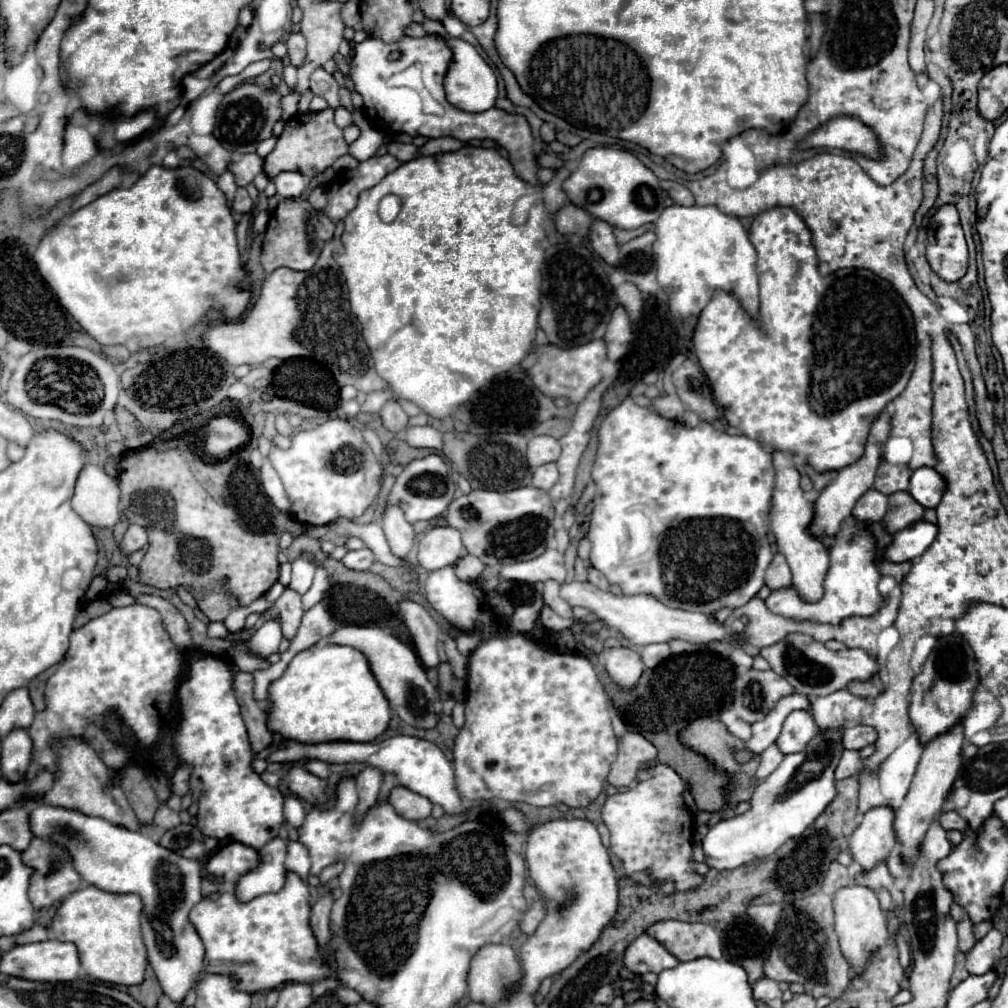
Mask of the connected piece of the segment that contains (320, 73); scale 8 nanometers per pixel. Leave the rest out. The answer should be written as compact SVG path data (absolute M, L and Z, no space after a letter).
M319 68L319 70L315 70L315 72L311 74L311 90L313 90L313 94L325 98L327 104L329 104L333 110L339 106L339 96L337 96L339 86L337 86L335 78L333 78L329 72L325 72L323 68Z

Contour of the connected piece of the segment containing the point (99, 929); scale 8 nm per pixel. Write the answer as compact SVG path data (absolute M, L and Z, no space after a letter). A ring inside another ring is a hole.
M85 886L73 894L69 894L61 906L55 910L55 916L51 920L51 932L57 940L69 940L77 946L79 960L87 976L101 980L101 982L111 982L111 984L141 984L145 976L145 966L147 966L147 954L145 954L145 944L141 938L141 898L137 894L111 894L103 892L95 886Z

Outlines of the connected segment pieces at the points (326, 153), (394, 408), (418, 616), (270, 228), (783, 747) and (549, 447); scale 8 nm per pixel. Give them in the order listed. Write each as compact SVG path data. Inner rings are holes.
M325 108L323 112L297 112L285 122L275 148L265 156L263 172L269 178L275 178L279 172L293 170L313 178L333 166L333 162L343 154L347 154L347 142L343 140L343 130L333 122L333 110Z
M389 402L381 408L379 418L383 422L383 428L395 434L401 434L407 428L407 414L403 412L403 408L395 402Z
M405 600L401 604L401 614L411 632L411 638L413 638L421 664L425 668L437 668L441 664L441 660L437 656L437 642L441 638L439 624L431 618L431 614L423 606L419 606L411 600Z
M283 198L283 200L279 200L277 210L273 212L273 216L267 224L267 232L263 238L261 266L265 268L267 274L271 274L273 270L277 270L281 266L299 270L299 272L311 270L315 266L325 242L329 238L333 238L333 230L335 230L335 224L323 212L313 210L307 200Z
M793 710L785 722L779 738L775 744L783 754L793 754L805 750L805 746L811 742L811 738L817 734L817 726L813 722L813 716L807 710Z
M533 436L527 444L527 462L531 468L555 462L561 454L559 440L553 436Z

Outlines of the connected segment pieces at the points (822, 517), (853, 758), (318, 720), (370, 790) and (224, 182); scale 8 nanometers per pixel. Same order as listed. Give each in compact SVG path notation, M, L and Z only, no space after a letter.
M883 412L871 426L871 432L869 432L869 438L867 438L867 444L865 444L865 452L863 456L851 464L851 466L845 466L837 472L835 480L827 486L827 490L823 490L819 494L819 498L815 500L813 504L813 518L807 526L807 532L815 538L823 538L823 536L835 536L841 528L841 522L845 518L851 516L851 510L855 506L855 502L873 486L873 480L875 480L875 474L877 474L877 466L881 464L881 448L883 444L887 442L889 438L889 416L887 412Z
M845 750L841 754L841 760L839 760L837 768L835 768L835 778L841 780L841 778L849 778L849 776L859 774L861 764L863 764L863 760L859 758L859 754L855 750Z
M319 644L299 652L289 662L283 676L269 684L267 702L269 702L269 708L265 710L267 730L271 734L279 734L283 740L293 740L297 744L321 744L335 740L371 742L385 732L391 718L389 702L381 694L381 688L377 686L373 674L369 674L369 662L365 662L365 656L357 654L357 650L349 646Z
M367 766L359 776L357 776L357 790L359 790L359 814L363 814L367 808L371 808L377 800L379 788L383 782L383 774L375 766Z
M225 172L225 174L221 174L219 176L219 182L217 182L217 186L221 188L221 192L225 194L225 198L227 198L227 204L231 206L231 202L233 202L233 196L235 196L235 190L237 190L237 186L235 186L235 176L231 174L231 172Z

